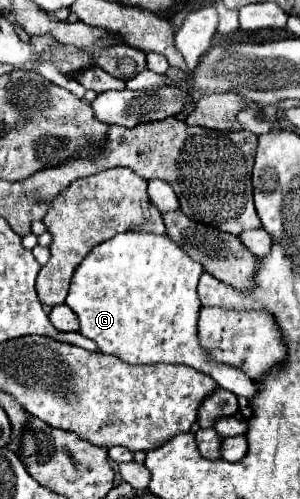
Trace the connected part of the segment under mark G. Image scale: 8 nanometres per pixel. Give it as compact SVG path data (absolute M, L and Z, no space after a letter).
M123 232L103 244L97 244L79 264L73 274L65 304L79 316L79 332L91 338L101 352L117 356L127 364L187 364L213 376L213 380L219 382L221 388L253 400L259 394L259 386L251 378L243 376L243 372L239 372L237 368L227 368L221 364L219 368L211 368L211 364L203 360L203 348L199 348L199 338L195 336L201 310L201 302L197 296L197 284L201 274L203 268L165 234L157 236L147 232Z

